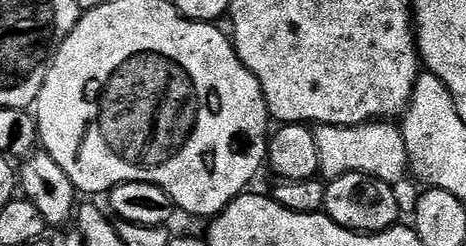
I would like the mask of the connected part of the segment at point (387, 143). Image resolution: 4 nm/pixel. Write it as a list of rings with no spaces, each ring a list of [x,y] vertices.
[[[374,121],[359,127],[313,127],[315,145],[319,145],[320,174],[326,180],[347,173],[363,173],[384,183],[400,185],[410,174],[407,145],[400,126],[393,121]]]

